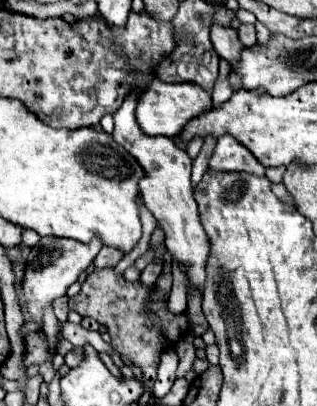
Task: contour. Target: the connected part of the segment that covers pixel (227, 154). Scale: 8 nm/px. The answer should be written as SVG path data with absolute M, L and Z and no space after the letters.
M232 136L218 138L216 148L208 162L208 170L210 172L248 172L256 176L262 176L266 172L264 166L252 156L252 152L246 150Z

